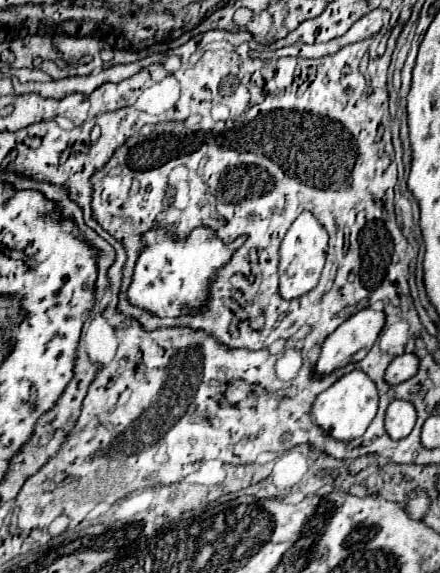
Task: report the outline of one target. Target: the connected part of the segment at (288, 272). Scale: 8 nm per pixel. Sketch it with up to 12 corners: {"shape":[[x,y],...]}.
{"shape":[[303,211],[281,241],[281,293],[311,291],[327,231]]}

